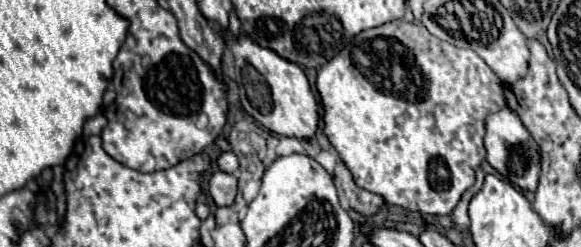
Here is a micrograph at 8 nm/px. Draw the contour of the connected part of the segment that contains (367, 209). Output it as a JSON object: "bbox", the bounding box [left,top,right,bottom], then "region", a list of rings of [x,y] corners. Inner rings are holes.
{"bbox":[335,164,385,216],"region":[[[337,164],[335,168],[335,174],[341,178],[341,186],[343,186],[343,192],[351,204],[351,208],[359,214],[365,214],[365,216],[373,216],[377,212],[381,212],[385,208],[385,200],[379,196],[379,194],[373,194],[369,190],[363,190],[359,188],[355,182],[353,182],[353,176],[349,174],[349,170],[343,166],[343,164]]]}

